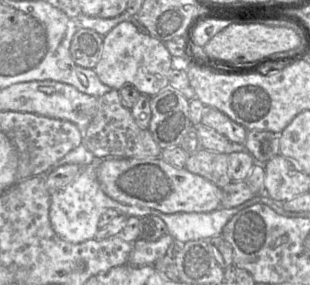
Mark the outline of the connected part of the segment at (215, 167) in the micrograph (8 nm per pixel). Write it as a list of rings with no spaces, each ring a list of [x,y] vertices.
[[[201,149],[189,155],[185,169],[223,188],[232,182],[228,173],[228,155]]]

